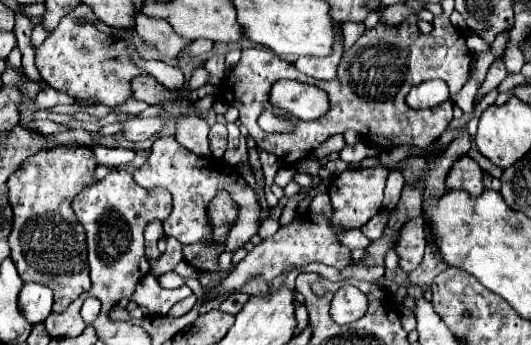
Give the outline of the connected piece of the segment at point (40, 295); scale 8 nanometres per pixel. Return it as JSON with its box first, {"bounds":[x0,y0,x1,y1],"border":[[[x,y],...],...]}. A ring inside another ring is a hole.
{"bounds":[19,283,53,325],"border":[[[25,283],[19,293],[19,311],[23,317],[35,325],[43,323],[51,313],[53,291],[41,283]]]}

